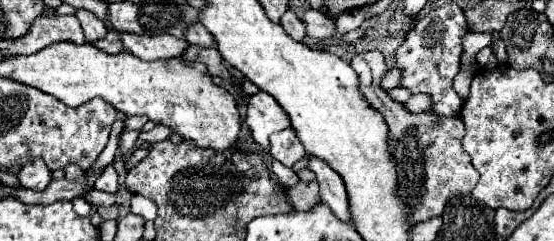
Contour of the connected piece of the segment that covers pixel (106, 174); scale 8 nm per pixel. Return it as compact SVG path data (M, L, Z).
M107 165L103 169L103 173L99 175L99 179L95 181L95 189L107 191L107 193L115 193L117 191L117 179L119 179L119 175L117 175L115 167L113 165Z

